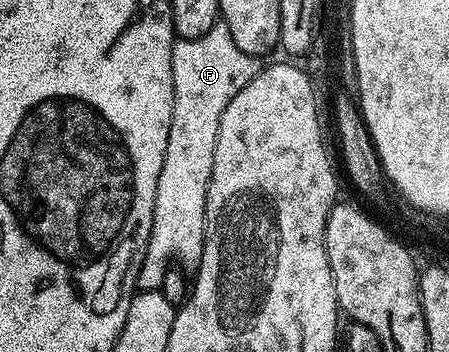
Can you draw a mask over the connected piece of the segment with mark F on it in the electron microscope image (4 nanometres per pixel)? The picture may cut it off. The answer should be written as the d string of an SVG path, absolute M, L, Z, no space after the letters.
M217 20L210 32L197 38L177 37L172 44L174 112L162 172L158 176L152 231L146 256L136 281L137 291L159 290L174 258L182 258L189 271L200 268L204 251L204 209L210 172L214 168L214 148L218 144L218 124L226 104L254 80L257 59L242 52L230 36L230 28Z

